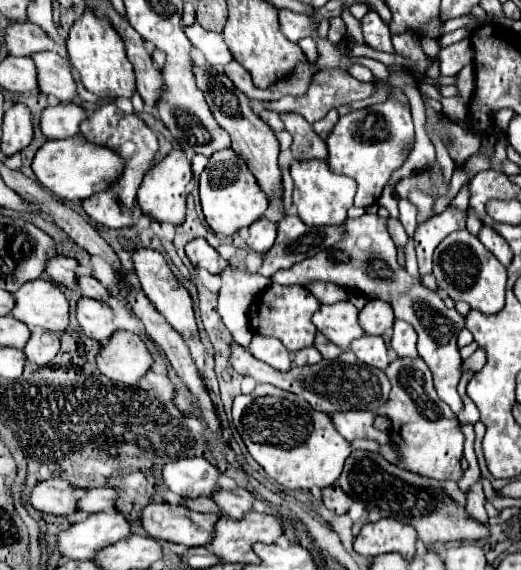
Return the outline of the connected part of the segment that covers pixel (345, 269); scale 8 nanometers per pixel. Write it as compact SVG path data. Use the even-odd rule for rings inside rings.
M365 213L359 219L349 219L349 231L345 231L343 239L333 245L333 253L327 253L327 257L321 257L321 255L309 257L301 263L295 263L291 269L277 271L271 279L279 285L297 283L303 287L315 281L331 281L345 289L355 289L365 295L373 295L375 299L393 303L395 317L411 323L419 335L417 351L433 371L435 389L439 397L451 407L455 415L463 411L463 401L457 395L457 383L461 377L457 333L465 327L463 325L465 317L459 315L457 309L447 309L435 291L425 289L417 279L413 279L411 275L407 275L407 271L399 267L397 249L387 231L387 219L371 213Z

